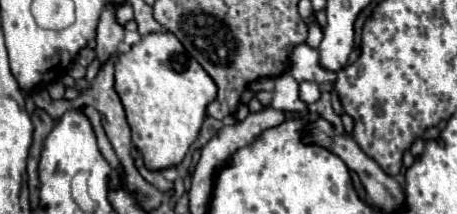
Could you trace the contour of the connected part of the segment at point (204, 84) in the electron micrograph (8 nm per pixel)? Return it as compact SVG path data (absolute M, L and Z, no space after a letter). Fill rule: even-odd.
M169 31L149 33L127 53L121 53L115 61L115 91L125 107L127 121L133 133L133 143L141 151L147 169L167 169L183 161L185 153L197 139L203 119L207 115L207 105L217 97L217 85L207 75L207 71L185 51L183 43Z

